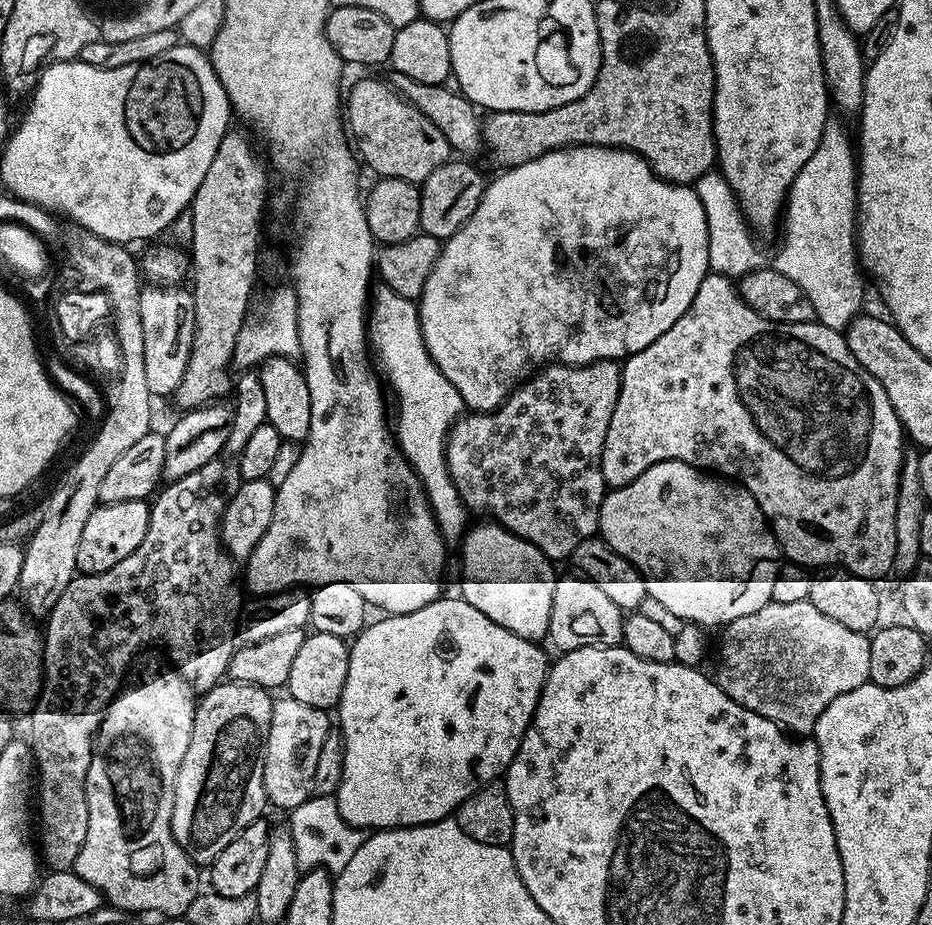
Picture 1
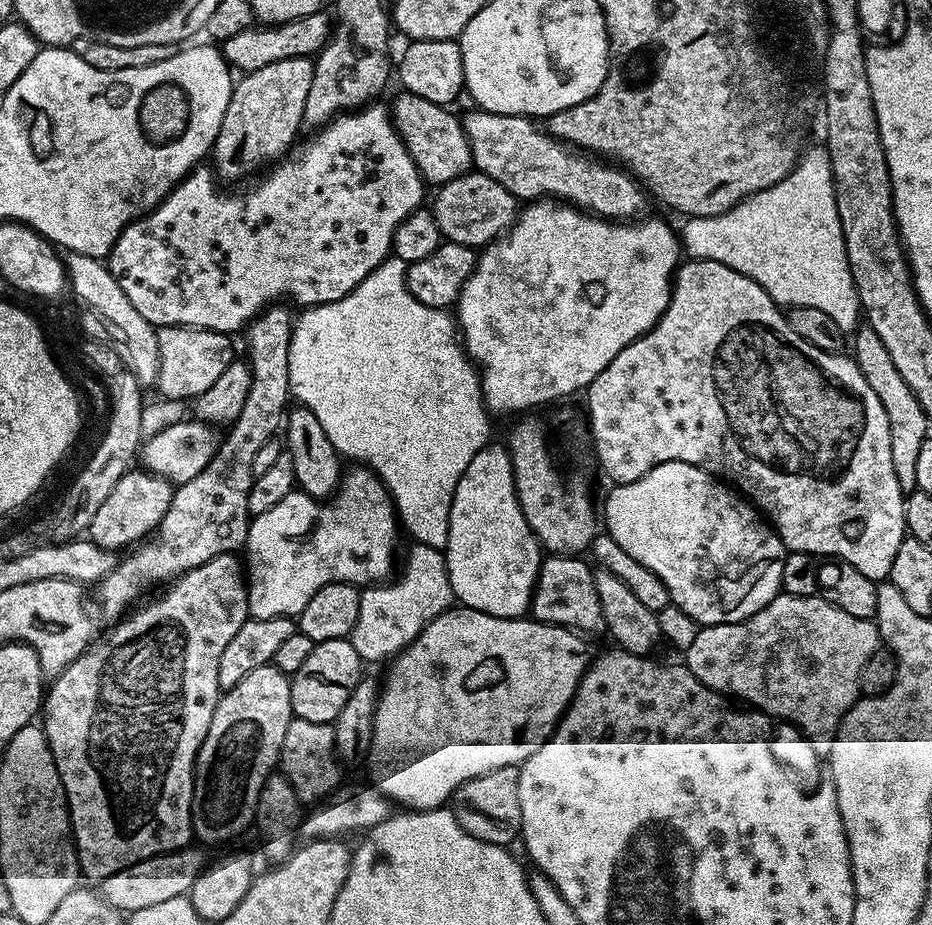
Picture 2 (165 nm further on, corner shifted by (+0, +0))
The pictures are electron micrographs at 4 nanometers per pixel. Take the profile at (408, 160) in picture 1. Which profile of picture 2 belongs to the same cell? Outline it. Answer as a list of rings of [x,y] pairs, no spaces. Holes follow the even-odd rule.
[[[401,91],[399,95],[390,104],[392,125],[396,127],[396,133],[402,138],[410,158],[414,158],[414,166],[418,166],[425,181],[429,185],[439,186],[473,171],[470,142],[464,133],[461,117],[445,105],[426,102],[426,98],[418,98],[418,94],[413,92]]]

